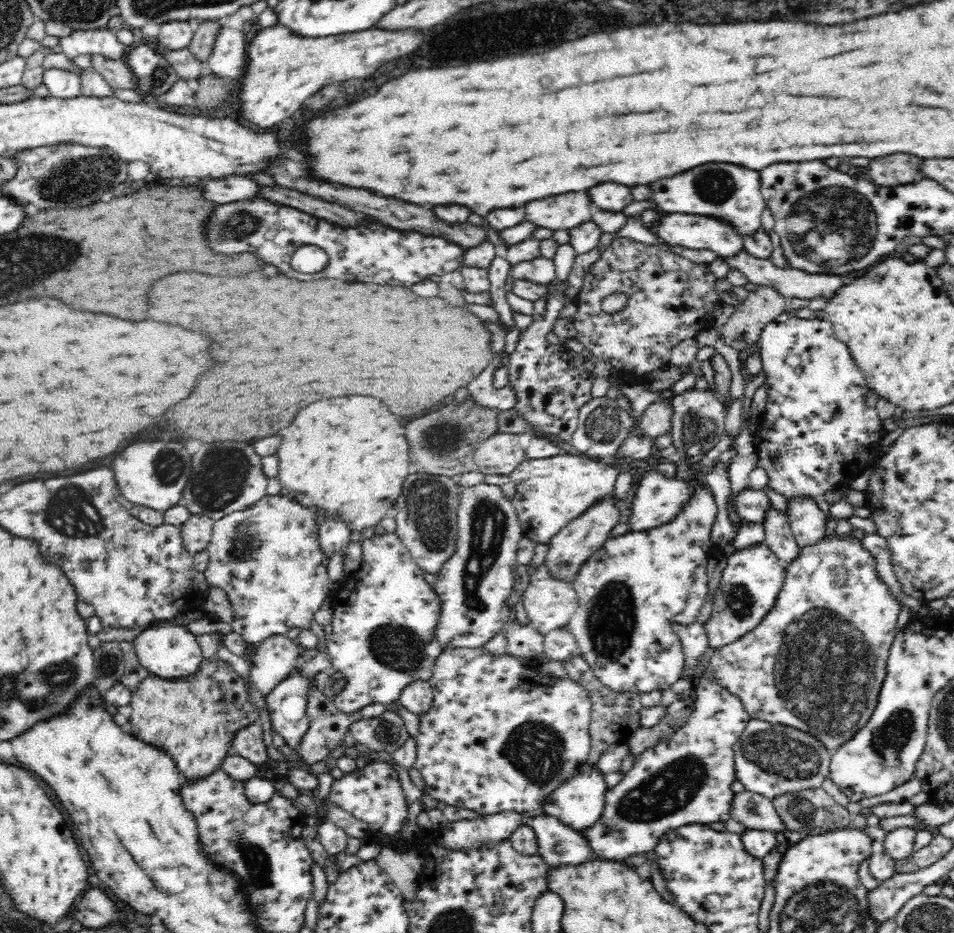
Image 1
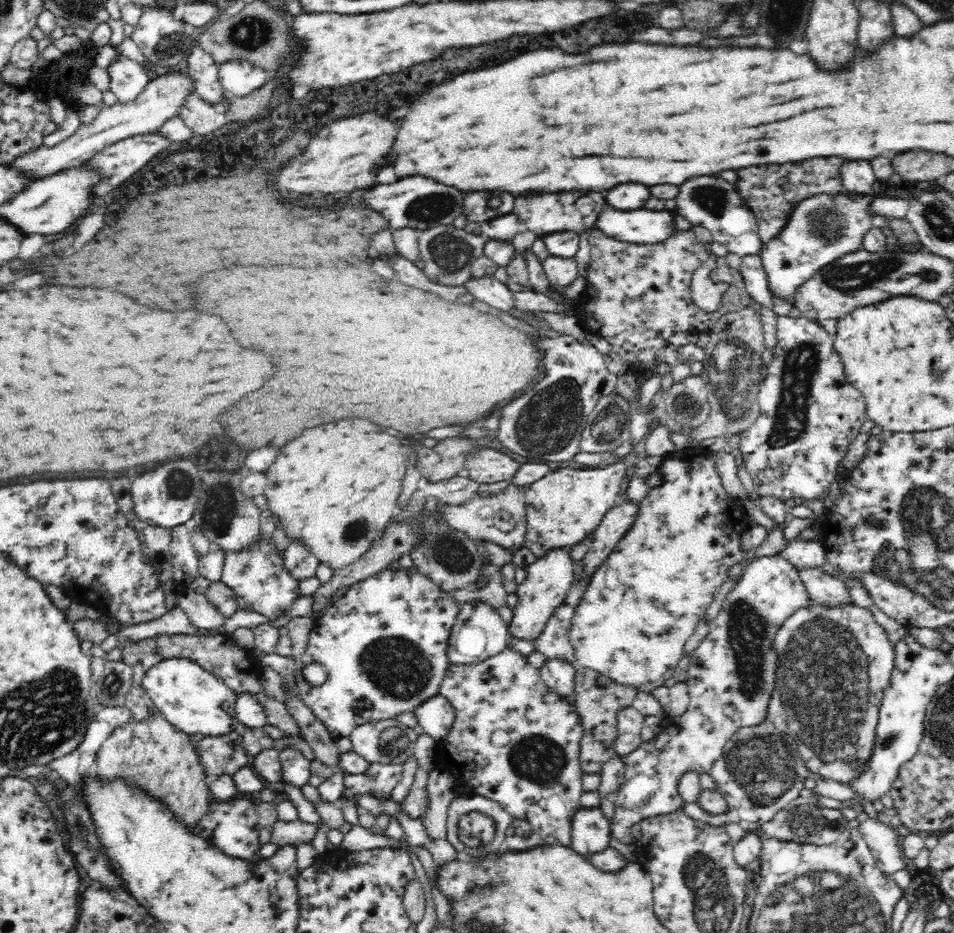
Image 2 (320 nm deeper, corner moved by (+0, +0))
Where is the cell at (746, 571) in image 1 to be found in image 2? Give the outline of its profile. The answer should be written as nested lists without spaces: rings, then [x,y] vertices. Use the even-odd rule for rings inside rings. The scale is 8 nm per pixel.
[[[781,554],[754,559],[743,573],[727,594],[720,613],[709,624],[708,635],[690,655],[688,676],[684,682],[690,692],[688,710],[682,716],[675,715],[666,719],[652,742],[642,744],[624,758],[625,781],[616,792],[616,810],[611,820],[612,836],[624,844],[636,841],[634,836],[641,820],[681,810],[685,801],[678,793],[678,780],[684,772],[694,770],[698,774],[708,773],[713,762],[723,756],[724,746],[736,731],[745,726],[758,726],[767,719],[768,705],[777,680],[777,664],[780,661],[774,647],[776,634],[788,618],[792,618],[802,608],[810,608],[813,602],[799,571]]]

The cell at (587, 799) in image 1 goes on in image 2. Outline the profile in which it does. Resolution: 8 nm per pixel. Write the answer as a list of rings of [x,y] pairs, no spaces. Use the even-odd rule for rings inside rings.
[[[579,808],[574,815],[571,832],[571,849],[588,859],[609,846],[611,824],[601,808]]]

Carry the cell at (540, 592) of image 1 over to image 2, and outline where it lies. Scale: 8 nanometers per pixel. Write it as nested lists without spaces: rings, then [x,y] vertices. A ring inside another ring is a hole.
[[[565,602],[556,608],[540,638],[534,641],[537,651],[547,660],[562,660],[574,664],[576,656],[569,642],[575,608]]]

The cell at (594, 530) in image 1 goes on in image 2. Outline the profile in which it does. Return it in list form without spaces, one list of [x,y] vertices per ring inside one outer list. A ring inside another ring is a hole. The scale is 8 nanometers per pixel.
[[[554,549],[548,551],[543,557],[526,566],[526,578],[515,591],[516,607],[512,610],[513,616],[507,624],[509,636],[519,641],[536,641],[546,628],[552,614],[564,603],[570,586],[574,583],[576,562],[570,559],[569,549]]]

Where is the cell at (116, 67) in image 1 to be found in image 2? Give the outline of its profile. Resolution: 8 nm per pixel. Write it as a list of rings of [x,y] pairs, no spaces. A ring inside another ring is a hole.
[[[196,93],[187,96],[183,102],[183,107],[179,110],[179,117],[192,130],[194,137],[212,136],[212,133],[225,125],[224,110],[210,105]]]

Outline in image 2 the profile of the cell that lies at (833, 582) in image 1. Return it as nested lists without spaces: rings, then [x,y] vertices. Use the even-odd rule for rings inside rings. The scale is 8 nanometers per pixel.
[[[814,603],[810,606],[810,608],[802,608],[800,612],[794,613],[794,616],[788,618],[786,624],[776,634],[774,647],[776,647],[776,652],[780,652],[780,661],[777,664],[778,670],[776,670],[776,690],[774,690],[768,705],[767,719],[774,724],[777,733],[786,746],[792,746],[794,751],[798,753],[800,759],[806,765],[806,769],[820,774],[821,778],[826,780],[835,780],[851,786],[867,769],[869,761],[872,760],[872,754],[874,754],[881,700],[890,683],[891,673],[895,665],[895,646],[888,640],[884,628],[876,624],[874,616],[858,605],[846,605],[846,608],[832,608],[832,610],[825,610],[825,608],[821,608],[820,605]]]

